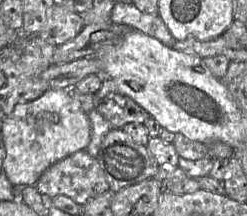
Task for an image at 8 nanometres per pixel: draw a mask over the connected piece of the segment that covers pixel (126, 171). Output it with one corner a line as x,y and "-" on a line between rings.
111,128
102,140
97,161
109,185
109,190
117,193
122,189
154,178
159,165
147,147
135,143
122,128

